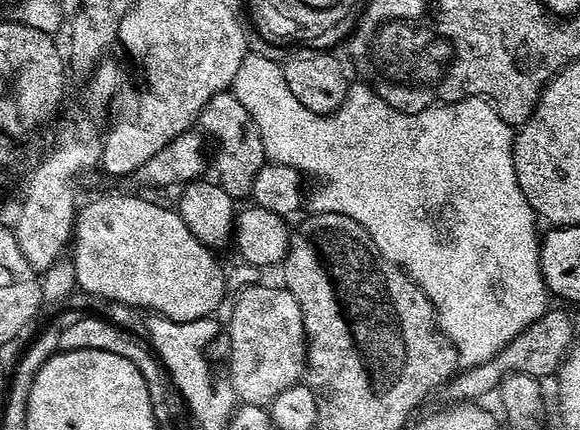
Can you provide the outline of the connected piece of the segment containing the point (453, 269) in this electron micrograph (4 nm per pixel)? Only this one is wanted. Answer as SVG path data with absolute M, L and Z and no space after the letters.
M251 51L240 62L240 70L236 70L236 78L232 85L234 96L248 110L256 130L260 130L260 138L264 142L267 161L271 164L283 164L292 166L303 177L315 180L318 185L314 193L309 193L308 208L311 213L331 212L332 214L344 214L352 218L352 222L360 222L364 230L372 238L372 242L378 247L378 252L388 262L392 262L397 268L403 268L422 288L422 293L430 300L434 308L436 327L450 344L458 352L459 365L467 368L476 368L478 365L488 362L497 352L507 348L513 340L526 328L532 326L548 310L548 293L546 283L542 277L542 267L538 261L538 249L540 247L539 221L534 215L528 198L524 198L524 190L520 190L520 182L516 178L514 169L514 137L515 129L494 108L489 100L461 100L455 104L434 105L426 111L417 114L397 112L392 106L385 104L374 89L365 82L351 83L346 93L346 101L340 105L337 111L328 116L321 116L296 102L292 98L292 90L288 90L288 82L284 82L282 64L277 60L264 58L260 53Z

